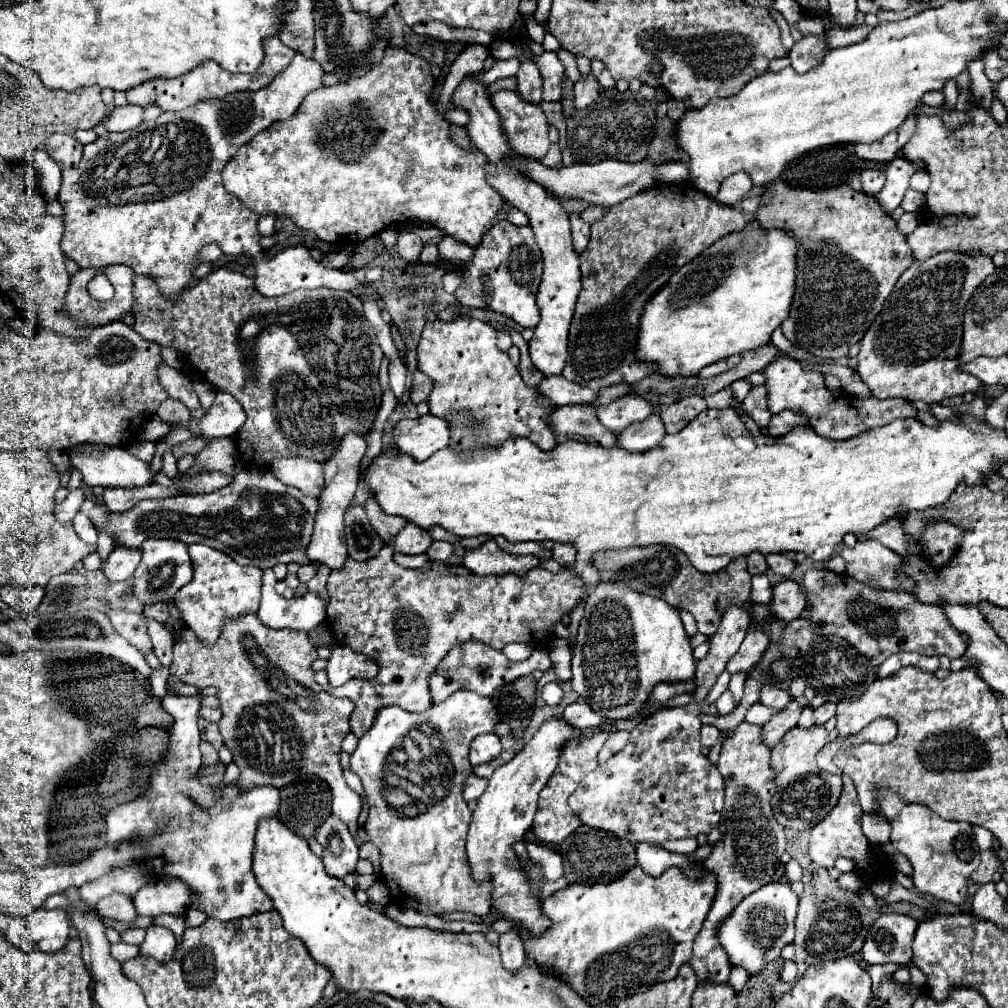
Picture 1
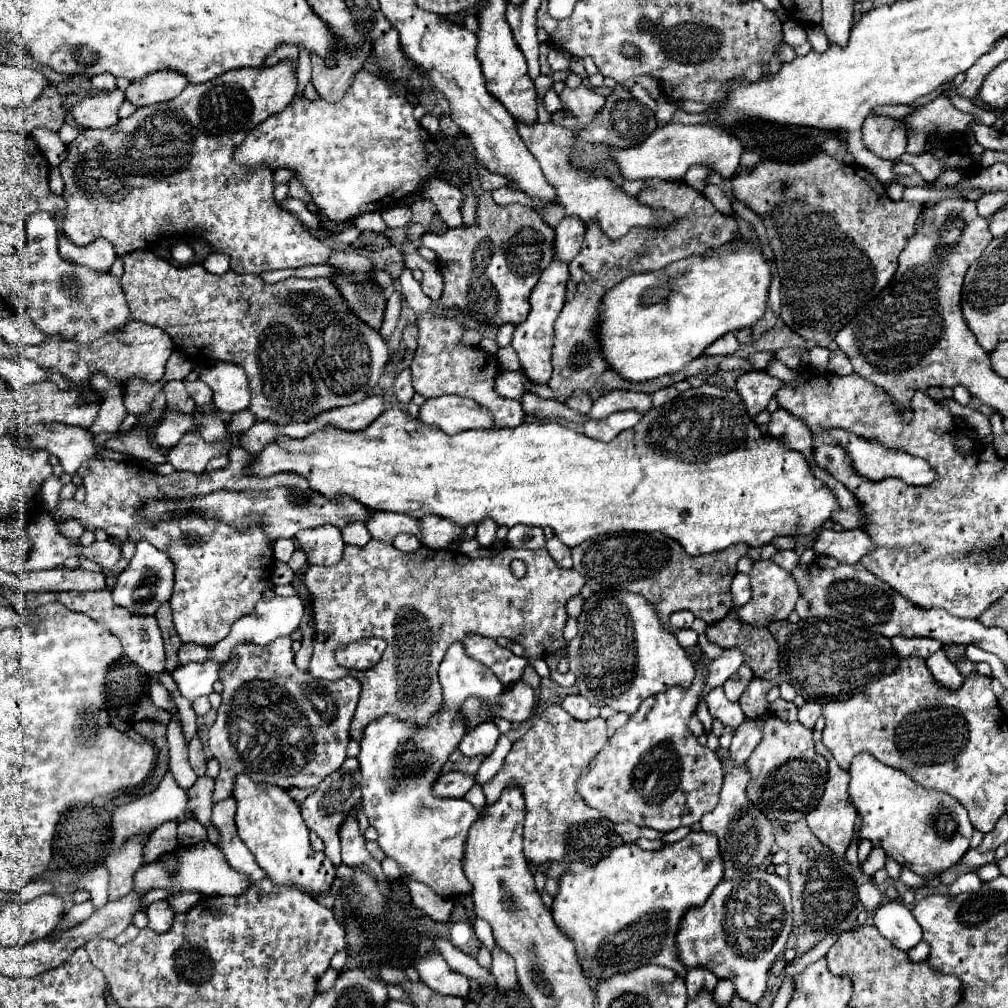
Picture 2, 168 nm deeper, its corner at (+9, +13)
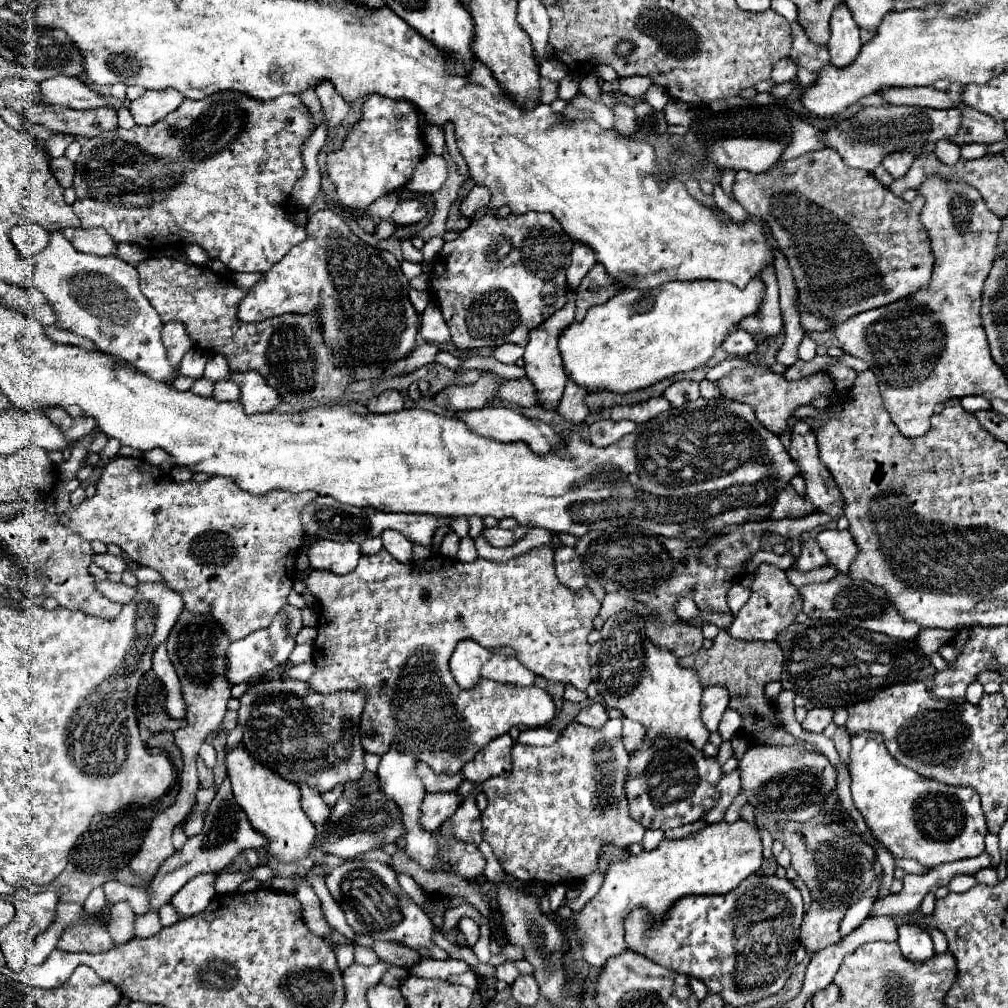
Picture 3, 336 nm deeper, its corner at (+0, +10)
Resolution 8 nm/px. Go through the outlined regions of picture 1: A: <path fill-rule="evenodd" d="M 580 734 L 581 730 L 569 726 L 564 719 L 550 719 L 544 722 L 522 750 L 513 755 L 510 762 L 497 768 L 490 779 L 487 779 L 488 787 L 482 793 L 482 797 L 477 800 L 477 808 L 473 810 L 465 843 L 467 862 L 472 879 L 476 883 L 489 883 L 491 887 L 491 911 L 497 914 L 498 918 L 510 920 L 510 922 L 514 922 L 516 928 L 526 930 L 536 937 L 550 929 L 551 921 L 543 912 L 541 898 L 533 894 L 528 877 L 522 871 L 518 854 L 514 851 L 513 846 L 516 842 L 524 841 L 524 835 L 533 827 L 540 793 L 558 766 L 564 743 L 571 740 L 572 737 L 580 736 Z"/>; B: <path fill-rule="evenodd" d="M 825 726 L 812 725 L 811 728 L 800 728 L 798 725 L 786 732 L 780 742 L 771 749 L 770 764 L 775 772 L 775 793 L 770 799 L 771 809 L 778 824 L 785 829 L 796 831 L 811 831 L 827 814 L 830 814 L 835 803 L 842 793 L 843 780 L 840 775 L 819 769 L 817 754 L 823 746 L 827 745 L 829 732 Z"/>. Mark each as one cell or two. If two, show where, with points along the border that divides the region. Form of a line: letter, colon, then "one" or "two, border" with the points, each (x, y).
A: one
B: one

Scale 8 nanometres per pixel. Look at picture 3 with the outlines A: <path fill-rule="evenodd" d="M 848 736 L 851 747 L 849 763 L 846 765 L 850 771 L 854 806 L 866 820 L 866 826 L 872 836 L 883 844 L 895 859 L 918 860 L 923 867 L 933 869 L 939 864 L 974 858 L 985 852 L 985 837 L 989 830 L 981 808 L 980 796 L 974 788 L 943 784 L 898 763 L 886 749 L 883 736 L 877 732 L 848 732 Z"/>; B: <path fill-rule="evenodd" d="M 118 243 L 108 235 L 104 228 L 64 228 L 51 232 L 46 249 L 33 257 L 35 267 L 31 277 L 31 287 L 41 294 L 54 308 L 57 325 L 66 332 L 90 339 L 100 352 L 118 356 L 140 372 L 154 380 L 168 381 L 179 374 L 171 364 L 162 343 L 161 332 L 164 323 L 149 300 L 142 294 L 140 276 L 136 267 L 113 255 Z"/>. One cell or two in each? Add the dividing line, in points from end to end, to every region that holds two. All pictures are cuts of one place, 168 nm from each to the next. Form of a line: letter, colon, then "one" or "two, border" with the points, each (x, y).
A: one
B: two, border (61, 231), (84, 254), (112, 255)

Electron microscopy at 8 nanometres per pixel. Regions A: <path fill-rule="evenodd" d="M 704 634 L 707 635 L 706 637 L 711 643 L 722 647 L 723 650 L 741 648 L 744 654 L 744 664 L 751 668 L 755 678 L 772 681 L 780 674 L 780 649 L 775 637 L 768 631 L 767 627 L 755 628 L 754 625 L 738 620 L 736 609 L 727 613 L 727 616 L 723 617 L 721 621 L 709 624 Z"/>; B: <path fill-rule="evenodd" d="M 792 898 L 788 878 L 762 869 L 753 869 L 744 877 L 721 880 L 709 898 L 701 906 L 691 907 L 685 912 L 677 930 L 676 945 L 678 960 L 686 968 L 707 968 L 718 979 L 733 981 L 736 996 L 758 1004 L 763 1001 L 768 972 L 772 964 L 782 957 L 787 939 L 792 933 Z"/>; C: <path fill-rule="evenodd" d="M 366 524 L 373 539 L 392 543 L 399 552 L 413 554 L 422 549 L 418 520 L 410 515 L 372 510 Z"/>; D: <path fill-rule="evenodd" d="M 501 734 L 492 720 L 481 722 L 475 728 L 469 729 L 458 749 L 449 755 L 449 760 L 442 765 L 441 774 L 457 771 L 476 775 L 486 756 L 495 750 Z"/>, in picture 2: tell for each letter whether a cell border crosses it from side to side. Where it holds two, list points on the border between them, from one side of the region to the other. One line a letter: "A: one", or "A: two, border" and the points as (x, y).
A: one
B: one
C: two, border (418, 536), (412, 533), (399, 532), (392, 539), (392, 542)
D: two, border (458, 750), (466, 755), (483, 754), (485, 756)

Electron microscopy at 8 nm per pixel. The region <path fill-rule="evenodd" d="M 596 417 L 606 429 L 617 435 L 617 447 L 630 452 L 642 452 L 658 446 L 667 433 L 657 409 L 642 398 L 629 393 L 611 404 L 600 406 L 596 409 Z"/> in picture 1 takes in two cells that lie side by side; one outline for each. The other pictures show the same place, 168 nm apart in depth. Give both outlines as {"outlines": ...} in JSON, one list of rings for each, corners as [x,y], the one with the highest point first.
{"outlines":[[[[627,394],[611,404],[596,409],[596,417],[603,426],[617,435],[633,422],[642,422],[655,413],[657,409],[642,398]]],[[[658,411],[642,422],[633,422],[617,434],[617,447],[630,452],[650,450],[666,436]]]]}

